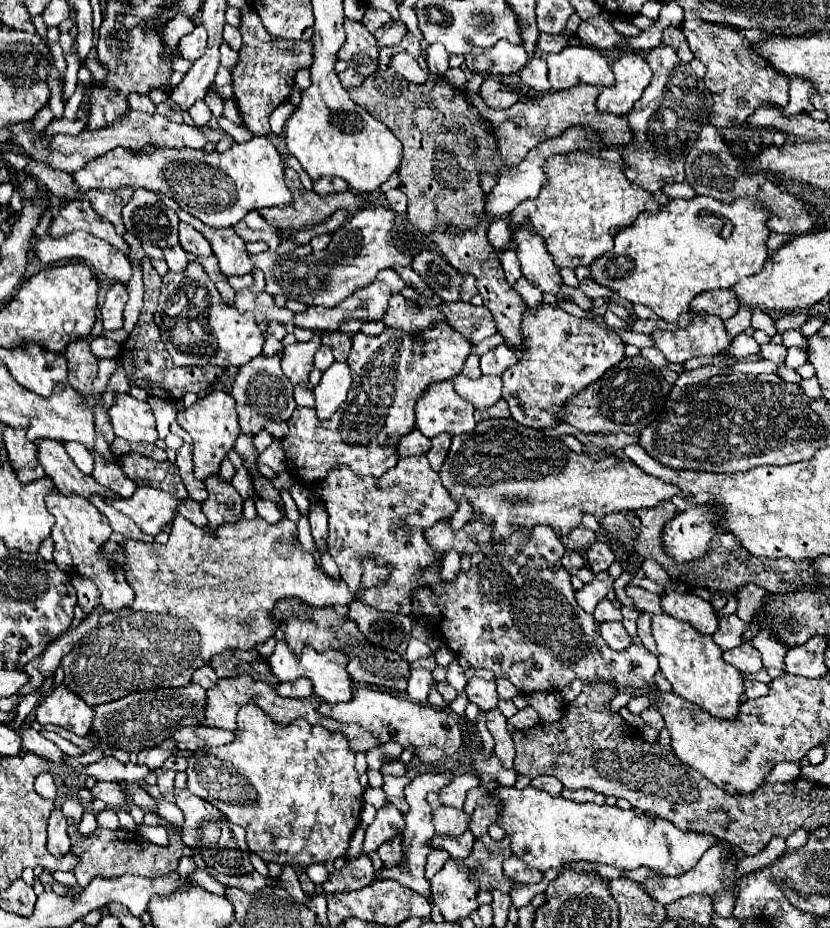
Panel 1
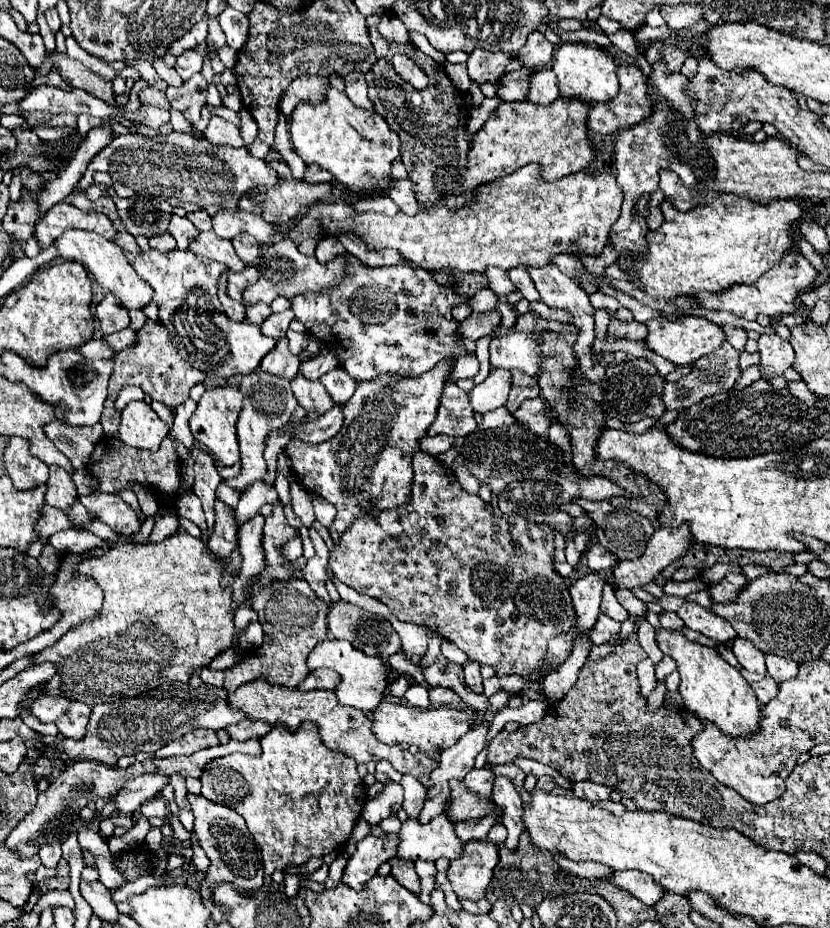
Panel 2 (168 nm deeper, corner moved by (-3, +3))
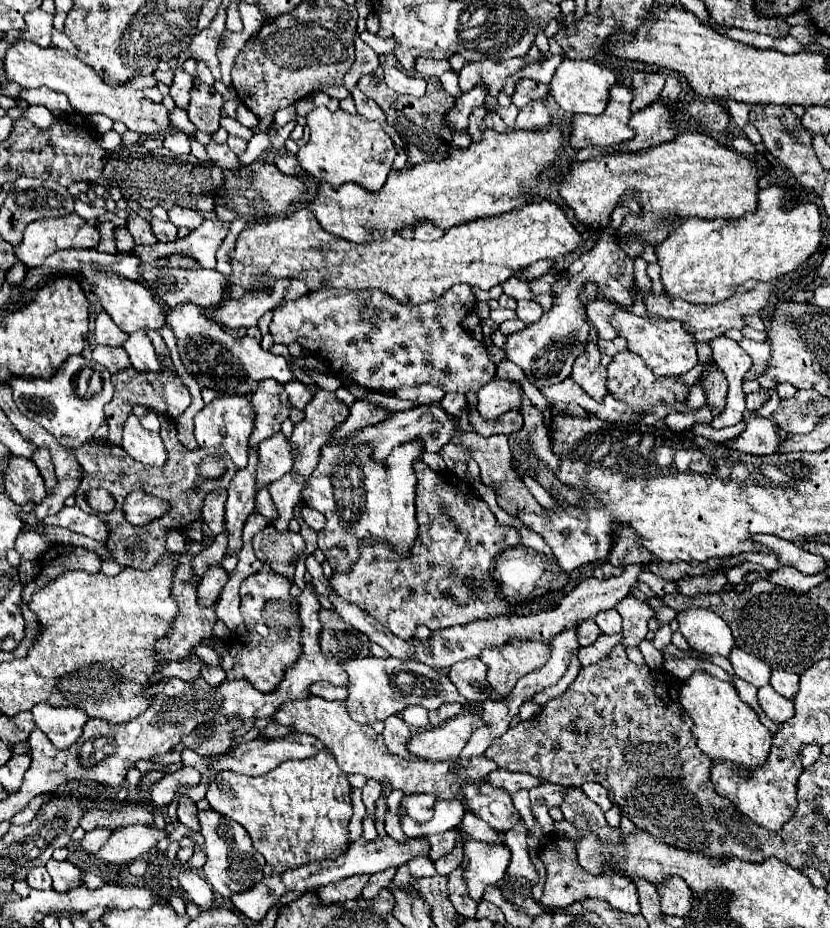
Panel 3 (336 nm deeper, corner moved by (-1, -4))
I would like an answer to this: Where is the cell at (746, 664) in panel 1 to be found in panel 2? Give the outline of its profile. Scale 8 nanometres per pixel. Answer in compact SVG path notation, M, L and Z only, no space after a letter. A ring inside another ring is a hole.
M736 637L732 641L732 651L736 655L736 659L740 661L740 665L748 671L754 671L754 673L760 673L764 675L766 673L766 665L764 665L764 653L760 649L756 649L748 639L740 639Z

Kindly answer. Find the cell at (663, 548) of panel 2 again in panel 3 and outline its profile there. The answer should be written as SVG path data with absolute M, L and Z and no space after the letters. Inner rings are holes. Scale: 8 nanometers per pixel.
M626 566L624 572L620 576L608 578L608 580L598 580L598 578L588 578L584 582L580 582L568 596L564 596L564 600L560 602L558 608L550 610L550 612L540 612L534 616L496 616L496 618L488 618L488 620L476 620L464 626L450 626L444 628L440 632L432 632L428 642L420 642L416 638L412 638L412 660L424 662L432 668L440 668L440 666L452 666L460 660L466 658L476 658L482 654L482 650L486 648L500 648L512 640L540 640L540 642L550 642L550 638L554 638L556 634L564 632L568 626L578 626L584 620L594 618L598 612L614 608L622 598L628 596L630 588L638 586L638 574L642 572L642 566Z

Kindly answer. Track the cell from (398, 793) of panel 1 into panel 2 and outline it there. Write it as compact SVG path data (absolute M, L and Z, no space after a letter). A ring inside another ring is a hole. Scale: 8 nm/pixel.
M404 775L400 785L404 789L404 805L402 807L408 813L408 817L416 819L420 815L420 811L422 811L424 801L426 801L426 787L418 779L414 779L410 775Z

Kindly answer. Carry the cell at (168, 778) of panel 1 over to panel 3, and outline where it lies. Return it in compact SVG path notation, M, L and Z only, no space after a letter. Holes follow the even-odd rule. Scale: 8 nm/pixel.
M184 794L180 796L180 804L178 804L178 818L184 826L188 826L194 832L200 832L200 820L198 820L198 808L192 804L192 800Z

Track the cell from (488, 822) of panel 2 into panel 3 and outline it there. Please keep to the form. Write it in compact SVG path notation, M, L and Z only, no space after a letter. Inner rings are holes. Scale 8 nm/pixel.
M458 828L448 830L448 832L442 832L442 834L424 836L424 838L428 838L428 842L430 842L430 854L428 854L428 858L430 858L432 862L436 862L438 858L450 854L452 848L456 846L456 834L460 834Z

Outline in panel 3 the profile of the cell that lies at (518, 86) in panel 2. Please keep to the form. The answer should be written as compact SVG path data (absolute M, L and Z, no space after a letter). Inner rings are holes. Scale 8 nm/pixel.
M520 80L516 86L516 92L512 96L512 102L522 108L526 106L526 102L534 102L534 100L546 100L550 94L548 84L536 82L536 80Z

